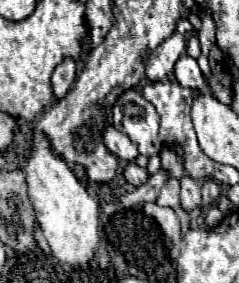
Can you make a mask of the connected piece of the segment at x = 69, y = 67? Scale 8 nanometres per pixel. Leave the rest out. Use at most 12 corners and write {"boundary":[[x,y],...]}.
{"boundary":[[64,59],[52,75],[56,99],[68,93],[76,79],[76,61]]}

